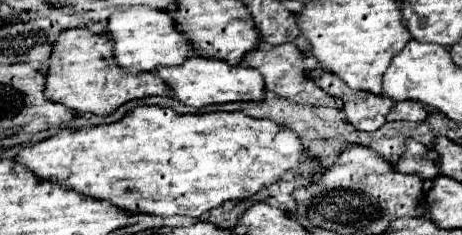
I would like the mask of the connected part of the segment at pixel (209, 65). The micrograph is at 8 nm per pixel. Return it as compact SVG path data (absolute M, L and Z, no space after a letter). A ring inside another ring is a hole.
M192 57L186 59L182 65L176 67L158 67L156 75L168 83L172 95L192 107L204 107L212 103L228 103L228 101L260 101L264 93L262 75L256 69L228 65L222 59L206 59L206 57Z

